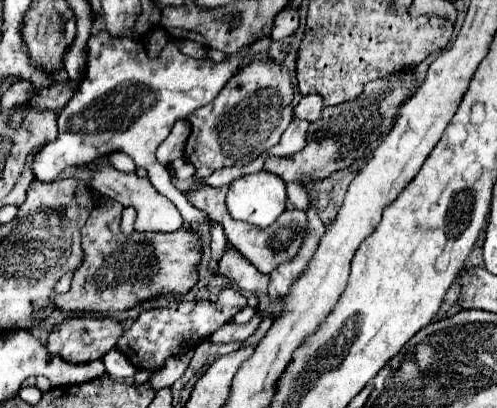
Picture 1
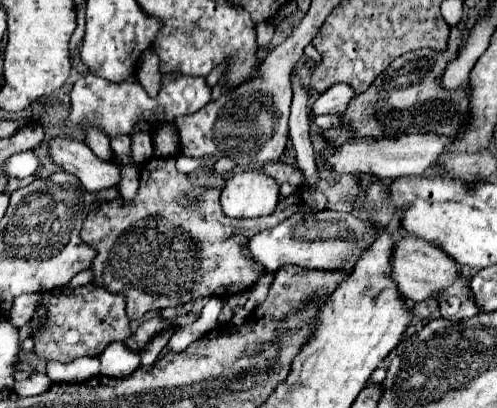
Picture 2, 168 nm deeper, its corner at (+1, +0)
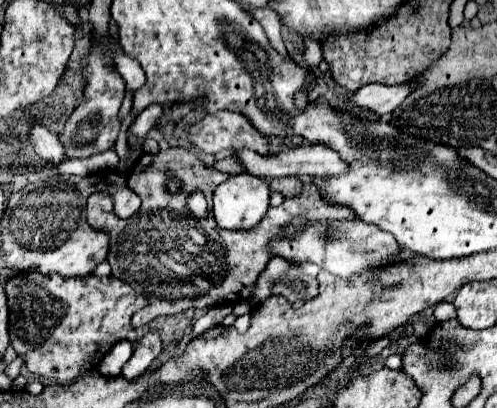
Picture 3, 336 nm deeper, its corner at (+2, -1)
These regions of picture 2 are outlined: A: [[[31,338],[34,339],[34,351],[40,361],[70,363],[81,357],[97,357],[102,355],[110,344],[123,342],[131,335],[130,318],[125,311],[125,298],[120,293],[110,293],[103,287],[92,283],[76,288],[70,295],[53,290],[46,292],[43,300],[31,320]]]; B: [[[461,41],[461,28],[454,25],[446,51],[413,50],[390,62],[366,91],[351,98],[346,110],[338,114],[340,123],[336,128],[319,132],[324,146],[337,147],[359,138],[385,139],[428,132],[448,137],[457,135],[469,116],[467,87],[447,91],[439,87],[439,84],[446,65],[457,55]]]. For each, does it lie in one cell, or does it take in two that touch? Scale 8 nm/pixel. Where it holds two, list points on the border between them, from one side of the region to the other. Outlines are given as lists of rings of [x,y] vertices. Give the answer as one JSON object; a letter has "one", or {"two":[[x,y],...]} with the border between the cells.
{"A":"one","B":"one"}

